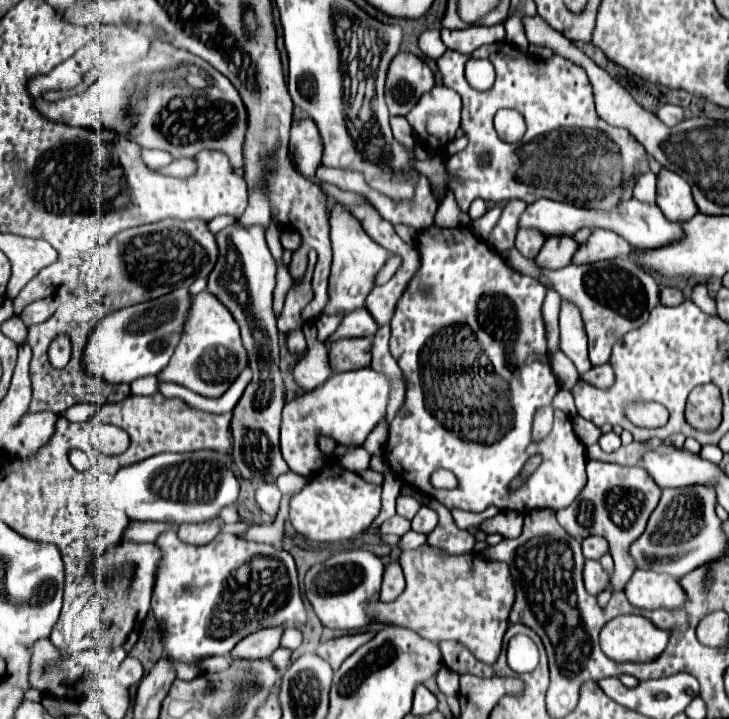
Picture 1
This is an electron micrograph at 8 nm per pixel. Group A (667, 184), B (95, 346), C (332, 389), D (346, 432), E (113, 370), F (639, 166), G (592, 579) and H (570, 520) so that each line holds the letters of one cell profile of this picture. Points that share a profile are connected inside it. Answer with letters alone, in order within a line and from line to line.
A
B E
C D
F
G
H

